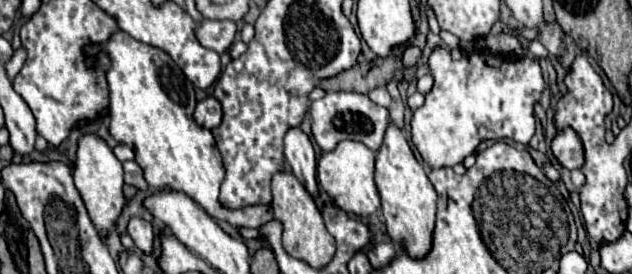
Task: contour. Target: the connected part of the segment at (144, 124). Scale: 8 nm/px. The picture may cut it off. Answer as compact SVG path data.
M122 30L116 32L102 46L84 48L84 52L90 56L88 58L90 64L92 64L92 56L100 48L106 50L110 60L112 60L112 68L106 74L108 88L110 88L110 108L108 108L110 110L110 134L116 138L116 142L126 144L128 148L132 148L132 152L136 154L134 160L142 168L146 184L156 192L162 192L162 190L184 192L194 202L198 202L212 218L228 222L236 230L240 230L240 228L260 228L262 224L270 222L274 218L270 204L254 204L254 206L246 206L246 208L226 208L226 206L220 204L218 194L220 194L220 184L222 184L224 174L226 174L224 164L222 164L222 156L218 152L218 146L214 142L212 132L196 124L196 120L194 120L194 108L196 108L194 86L182 74L182 70L174 64L174 60L166 52L162 52L160 48L138 42Z

